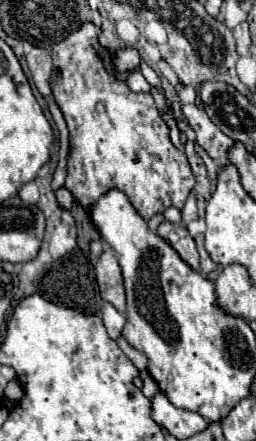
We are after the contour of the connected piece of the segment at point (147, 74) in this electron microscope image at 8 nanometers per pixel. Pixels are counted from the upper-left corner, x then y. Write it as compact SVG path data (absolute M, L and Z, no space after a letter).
M141 61L141 65L139 65L139 69L141 69L141 73L143 73L143 77L147 79L147 83L151 85L151 87L157 87L157 89L161 89L163 91L163 87L161 87L161 81L159 81L159 77L157 77L157 73L145 63L145 61Z

